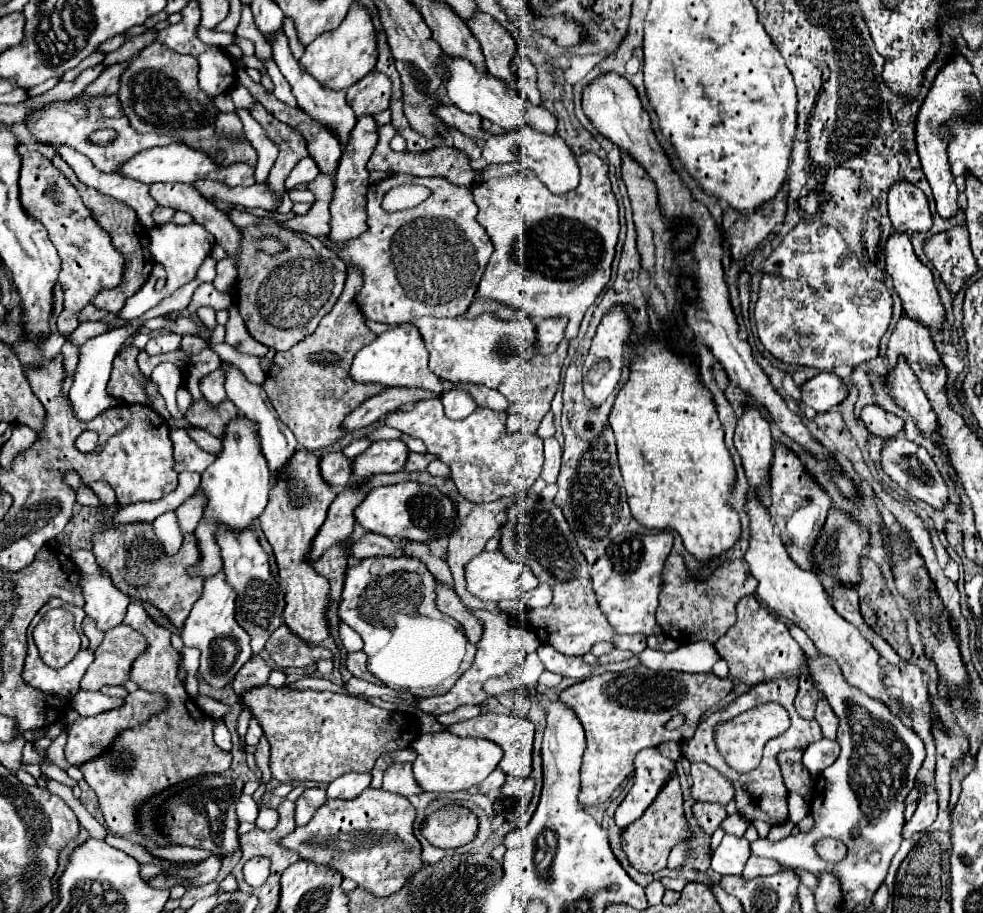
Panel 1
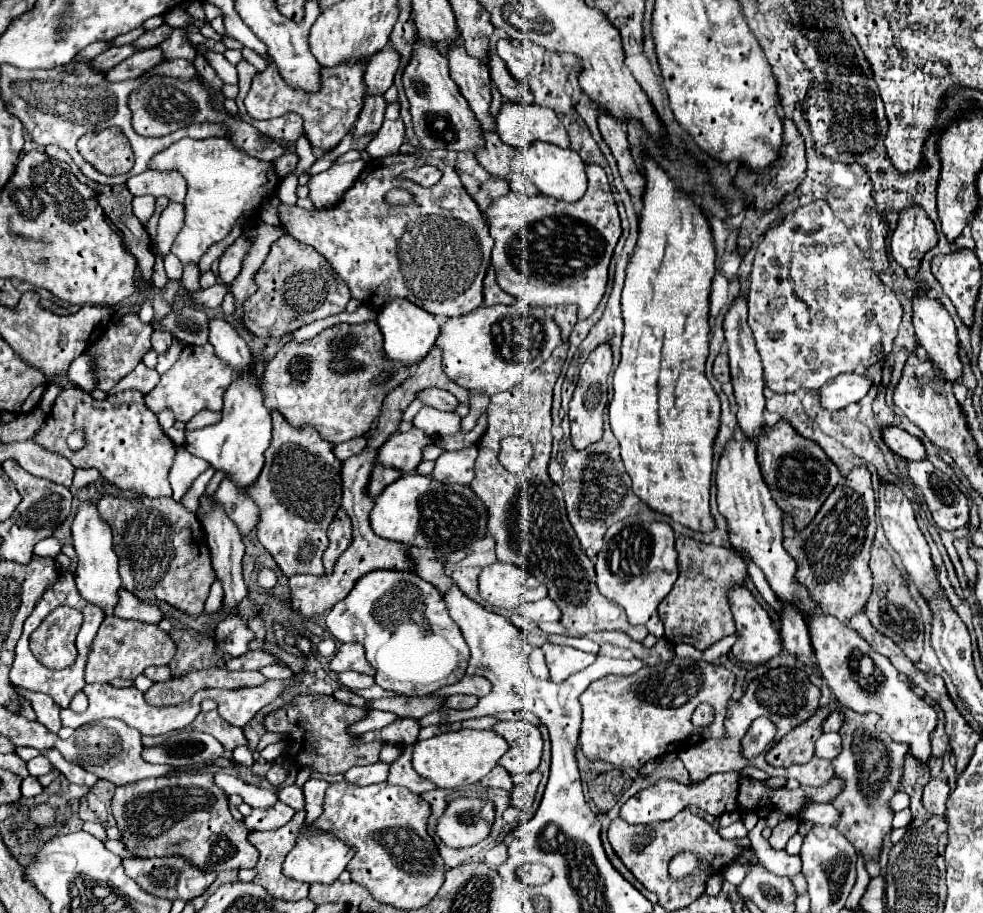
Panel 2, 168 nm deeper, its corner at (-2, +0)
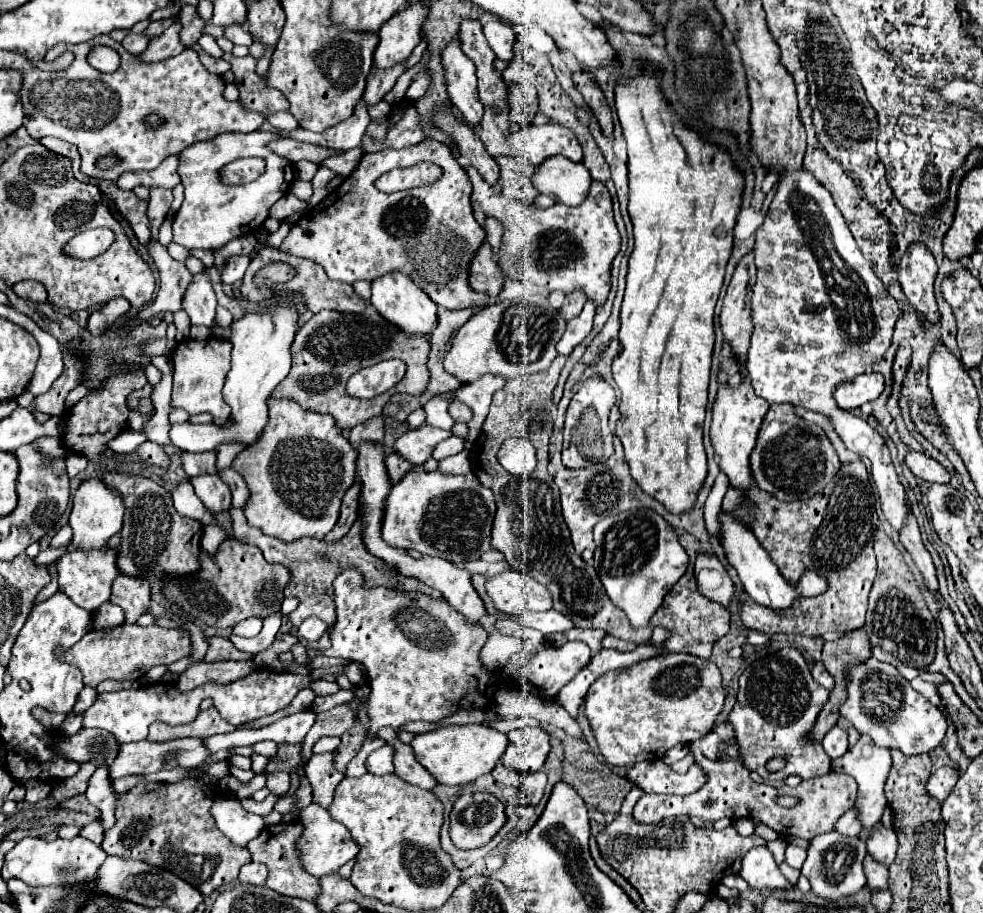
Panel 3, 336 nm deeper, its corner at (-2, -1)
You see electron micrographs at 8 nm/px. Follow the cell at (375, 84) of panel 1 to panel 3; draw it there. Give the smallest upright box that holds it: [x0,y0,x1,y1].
[374,3,426,69]

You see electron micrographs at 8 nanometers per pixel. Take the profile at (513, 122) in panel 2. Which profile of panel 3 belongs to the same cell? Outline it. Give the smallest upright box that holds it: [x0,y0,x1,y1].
[508,123,582,165]

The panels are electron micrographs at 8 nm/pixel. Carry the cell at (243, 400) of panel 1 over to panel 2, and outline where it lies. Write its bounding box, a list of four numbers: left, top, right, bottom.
[210,318,252,372]

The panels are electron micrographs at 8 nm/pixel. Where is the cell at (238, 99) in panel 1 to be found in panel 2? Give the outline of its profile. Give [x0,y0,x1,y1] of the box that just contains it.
[204,50,238,84]

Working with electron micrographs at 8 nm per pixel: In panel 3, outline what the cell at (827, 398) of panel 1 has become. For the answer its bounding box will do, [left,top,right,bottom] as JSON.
[834,373,884,411]

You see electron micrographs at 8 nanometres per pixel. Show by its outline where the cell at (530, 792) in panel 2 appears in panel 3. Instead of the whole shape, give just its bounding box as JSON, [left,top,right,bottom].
[518,771,546,805]

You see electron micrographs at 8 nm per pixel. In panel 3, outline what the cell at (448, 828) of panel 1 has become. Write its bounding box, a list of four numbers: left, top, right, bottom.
[450,795,504,849]

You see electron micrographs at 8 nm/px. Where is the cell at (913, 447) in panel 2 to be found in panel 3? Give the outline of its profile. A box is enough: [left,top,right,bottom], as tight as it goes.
[904,449,950,483]

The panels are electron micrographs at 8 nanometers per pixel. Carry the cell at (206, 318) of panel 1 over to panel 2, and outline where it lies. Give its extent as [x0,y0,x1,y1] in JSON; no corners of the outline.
[182,264,200,290]

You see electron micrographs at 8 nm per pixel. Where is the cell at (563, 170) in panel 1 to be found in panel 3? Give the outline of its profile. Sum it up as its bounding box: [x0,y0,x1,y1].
[532,155,590,205]

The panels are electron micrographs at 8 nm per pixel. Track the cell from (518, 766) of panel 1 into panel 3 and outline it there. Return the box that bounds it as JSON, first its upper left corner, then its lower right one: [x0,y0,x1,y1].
[502,727,550,775]

